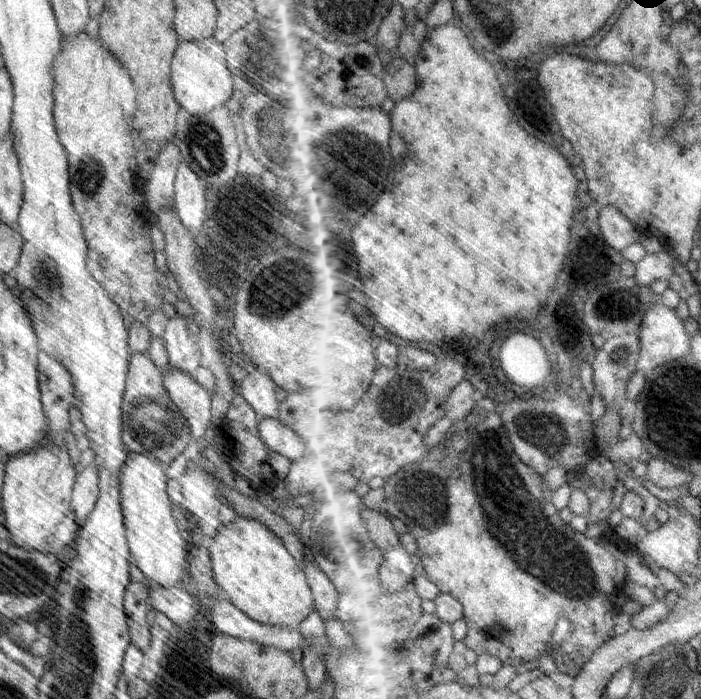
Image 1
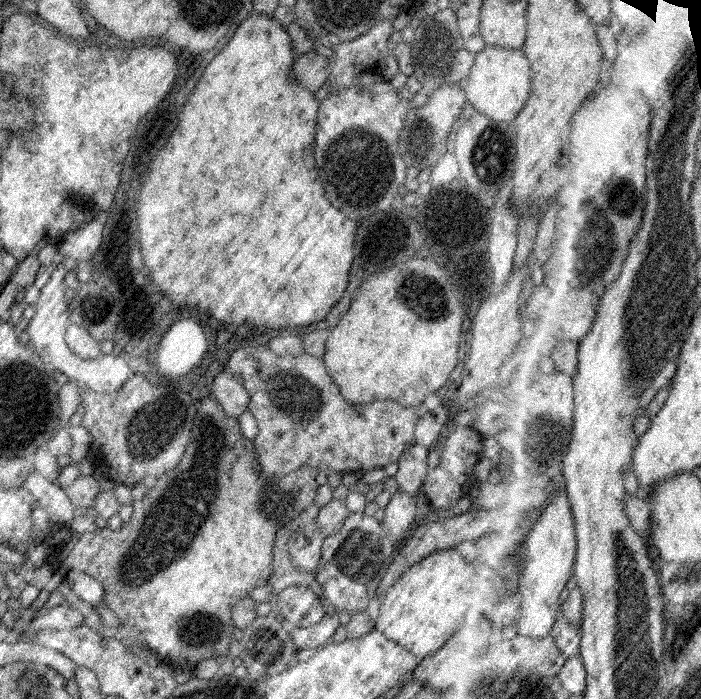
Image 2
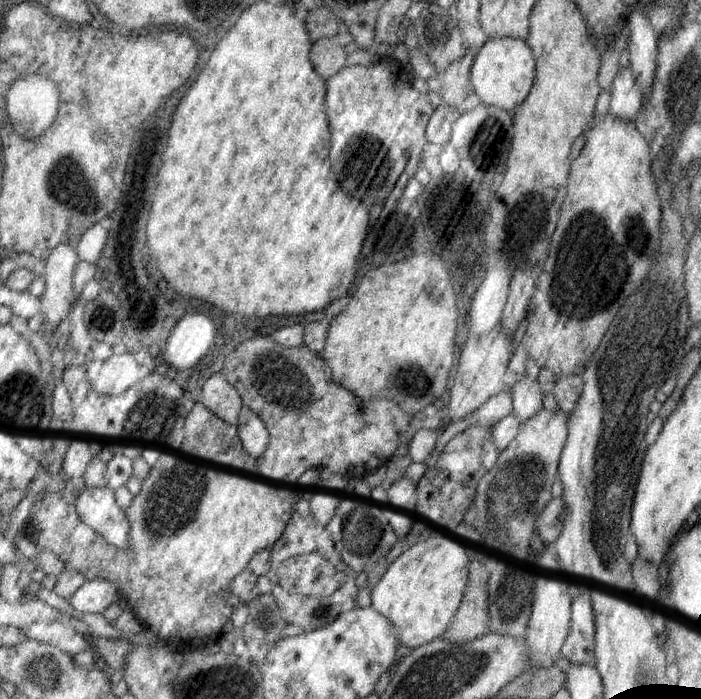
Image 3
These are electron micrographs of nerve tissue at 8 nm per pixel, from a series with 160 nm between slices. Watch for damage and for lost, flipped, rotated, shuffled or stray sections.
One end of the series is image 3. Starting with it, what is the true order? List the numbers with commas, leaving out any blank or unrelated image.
3, 2, 1

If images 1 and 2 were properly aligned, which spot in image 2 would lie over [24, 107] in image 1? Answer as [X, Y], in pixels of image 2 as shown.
[677, 105]

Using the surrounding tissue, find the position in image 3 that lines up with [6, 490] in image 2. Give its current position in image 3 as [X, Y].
[13, 465]

